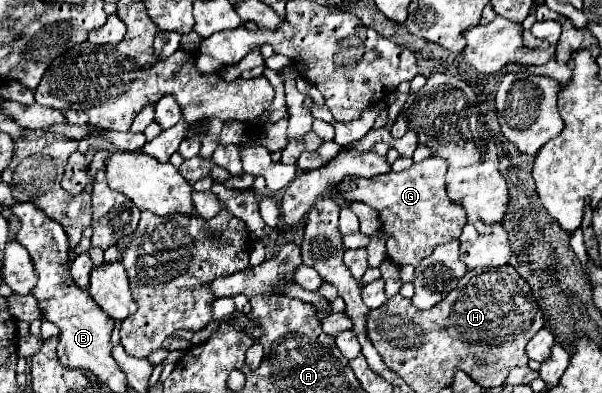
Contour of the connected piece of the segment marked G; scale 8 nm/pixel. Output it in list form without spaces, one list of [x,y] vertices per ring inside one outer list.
[[[427,158],[419,164],[413,164],[411,168],[403,170],[403,172],[387,172],[373,178],[373,180],[367,180],[367,178],[353,178],[351,184],[347,184],[349,178],[345,178],[337,188],[345,194],[347,200],[357,200],[357,202],[363,202],[371,208],[375,208],[379,212],[379,220],[385,224],[385,240],[387,240],[387,256],[397,264],[397,266],[405,266],[405,264],[411,264],[411,266],[417,266],[425,256],[429,256],[439,244],[445,244],[445,242],[451,242],[455,238],[459,238],[461,234],[461,228],[467,224],[465,220],[465,210],[459,208],[457,204],[453,204],[451,200],[447,200],[447,194],[445,194],[445,160],[441,158]]]

